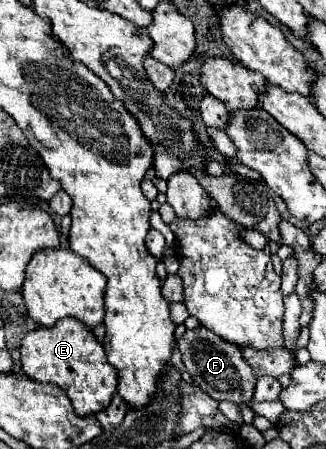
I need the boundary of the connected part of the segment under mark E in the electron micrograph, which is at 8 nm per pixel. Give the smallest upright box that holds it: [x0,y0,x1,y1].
[21,317,117,415]

